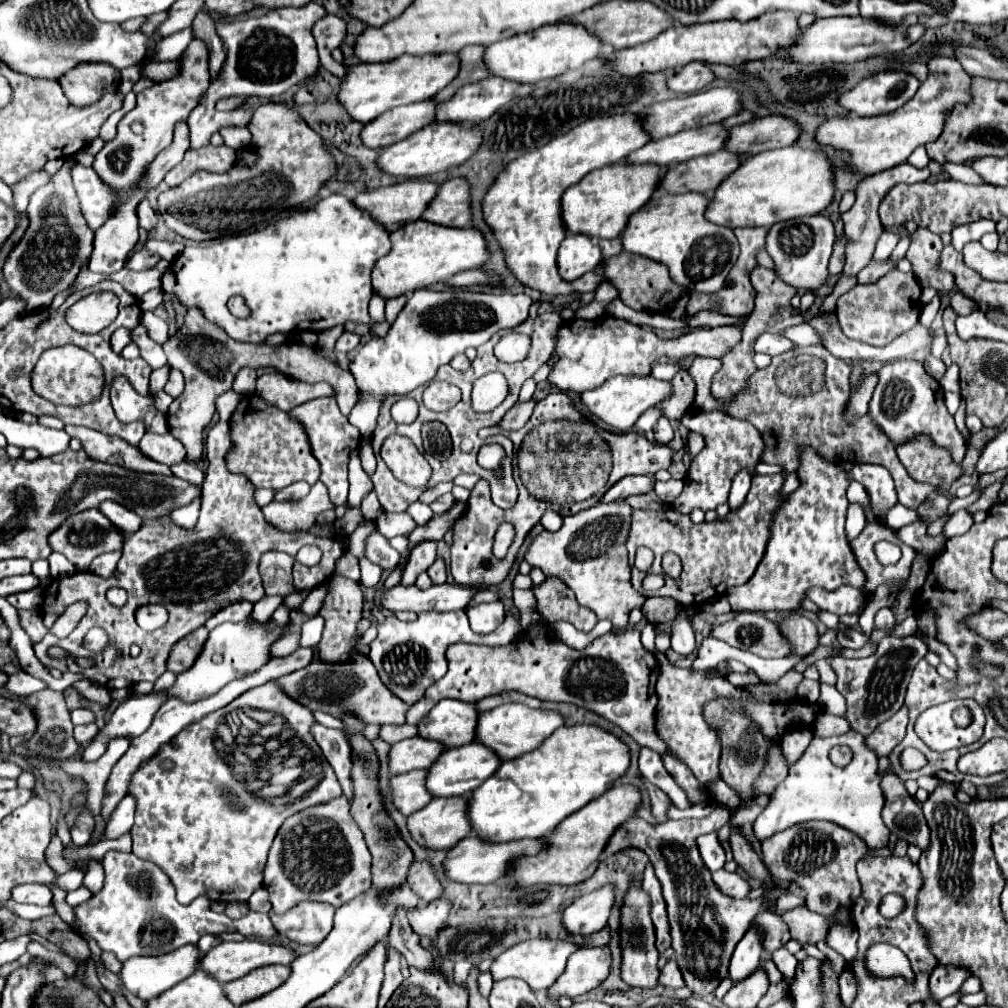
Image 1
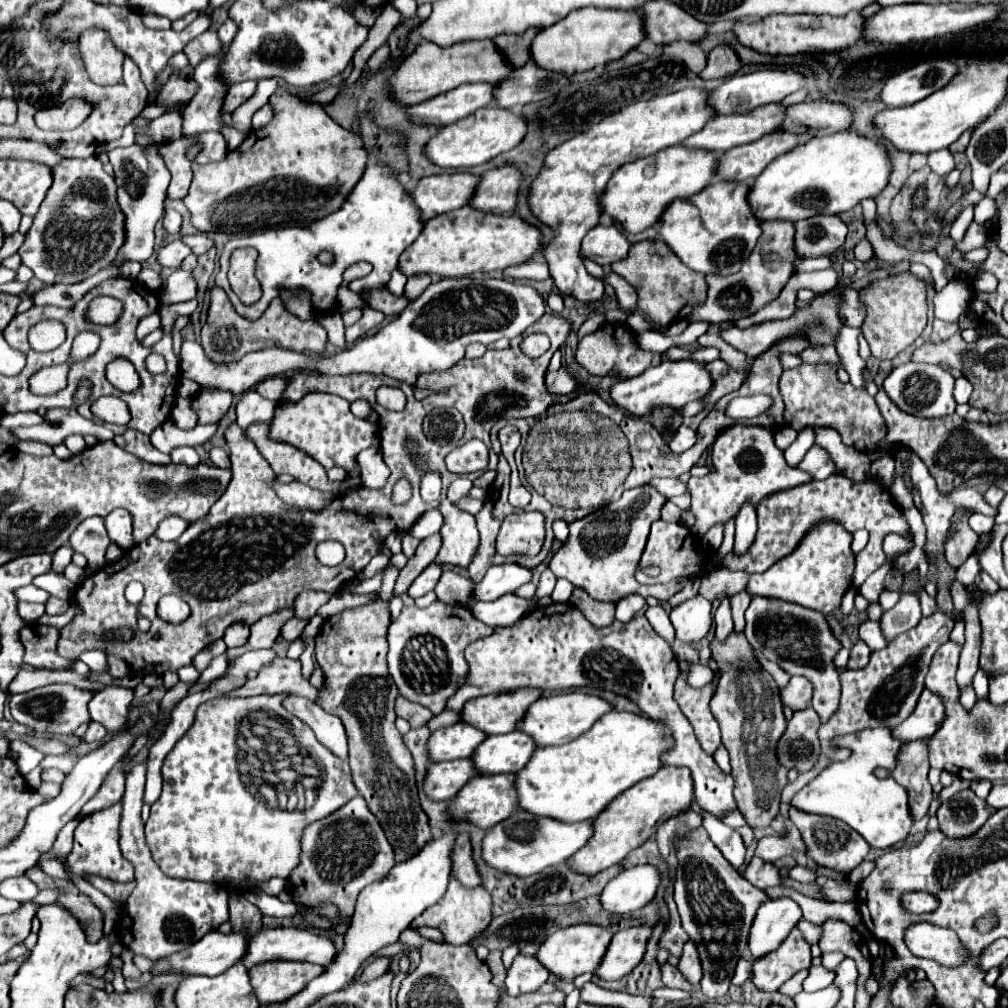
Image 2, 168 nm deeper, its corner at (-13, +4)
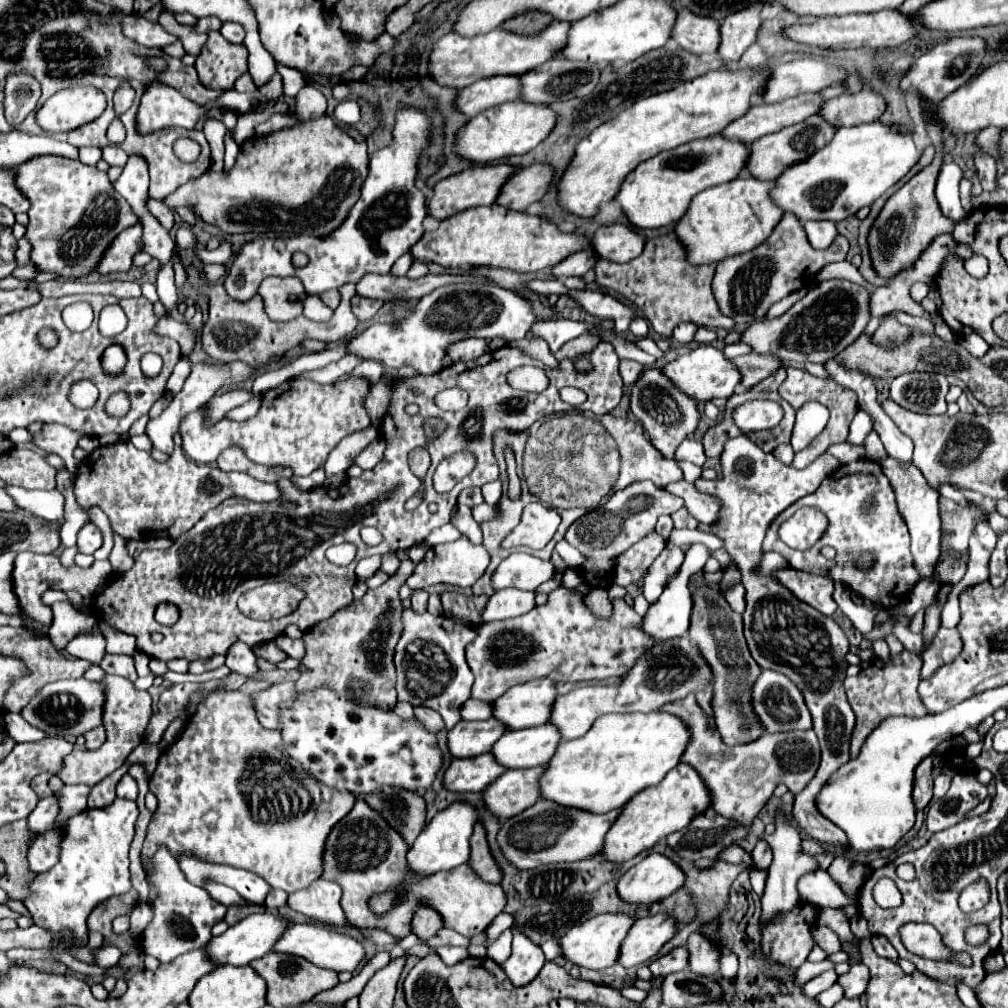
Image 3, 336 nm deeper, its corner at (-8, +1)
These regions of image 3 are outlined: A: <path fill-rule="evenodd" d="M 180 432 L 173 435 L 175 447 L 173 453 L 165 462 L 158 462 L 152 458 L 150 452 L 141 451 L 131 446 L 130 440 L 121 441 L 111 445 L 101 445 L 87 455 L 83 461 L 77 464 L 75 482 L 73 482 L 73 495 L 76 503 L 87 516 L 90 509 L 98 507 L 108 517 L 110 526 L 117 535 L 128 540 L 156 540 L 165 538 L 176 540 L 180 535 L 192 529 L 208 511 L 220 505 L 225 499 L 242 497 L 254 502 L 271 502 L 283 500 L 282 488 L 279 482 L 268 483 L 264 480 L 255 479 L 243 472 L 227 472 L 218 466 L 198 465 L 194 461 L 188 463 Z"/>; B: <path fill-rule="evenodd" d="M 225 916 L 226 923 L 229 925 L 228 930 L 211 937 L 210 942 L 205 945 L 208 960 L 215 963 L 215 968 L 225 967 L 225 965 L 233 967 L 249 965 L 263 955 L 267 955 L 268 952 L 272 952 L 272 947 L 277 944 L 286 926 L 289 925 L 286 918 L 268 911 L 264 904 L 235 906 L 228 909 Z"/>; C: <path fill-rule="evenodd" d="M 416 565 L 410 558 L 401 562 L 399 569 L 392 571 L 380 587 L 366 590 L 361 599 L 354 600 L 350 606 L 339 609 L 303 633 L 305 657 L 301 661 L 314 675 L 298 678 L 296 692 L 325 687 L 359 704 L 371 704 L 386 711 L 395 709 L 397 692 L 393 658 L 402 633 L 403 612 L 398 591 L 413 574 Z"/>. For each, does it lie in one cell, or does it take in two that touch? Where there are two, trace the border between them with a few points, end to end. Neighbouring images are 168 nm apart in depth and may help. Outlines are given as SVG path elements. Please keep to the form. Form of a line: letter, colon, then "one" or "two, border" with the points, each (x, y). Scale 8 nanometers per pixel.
A: one
B: two, border (267, 911), (252, 913), (229, 926)
C: one

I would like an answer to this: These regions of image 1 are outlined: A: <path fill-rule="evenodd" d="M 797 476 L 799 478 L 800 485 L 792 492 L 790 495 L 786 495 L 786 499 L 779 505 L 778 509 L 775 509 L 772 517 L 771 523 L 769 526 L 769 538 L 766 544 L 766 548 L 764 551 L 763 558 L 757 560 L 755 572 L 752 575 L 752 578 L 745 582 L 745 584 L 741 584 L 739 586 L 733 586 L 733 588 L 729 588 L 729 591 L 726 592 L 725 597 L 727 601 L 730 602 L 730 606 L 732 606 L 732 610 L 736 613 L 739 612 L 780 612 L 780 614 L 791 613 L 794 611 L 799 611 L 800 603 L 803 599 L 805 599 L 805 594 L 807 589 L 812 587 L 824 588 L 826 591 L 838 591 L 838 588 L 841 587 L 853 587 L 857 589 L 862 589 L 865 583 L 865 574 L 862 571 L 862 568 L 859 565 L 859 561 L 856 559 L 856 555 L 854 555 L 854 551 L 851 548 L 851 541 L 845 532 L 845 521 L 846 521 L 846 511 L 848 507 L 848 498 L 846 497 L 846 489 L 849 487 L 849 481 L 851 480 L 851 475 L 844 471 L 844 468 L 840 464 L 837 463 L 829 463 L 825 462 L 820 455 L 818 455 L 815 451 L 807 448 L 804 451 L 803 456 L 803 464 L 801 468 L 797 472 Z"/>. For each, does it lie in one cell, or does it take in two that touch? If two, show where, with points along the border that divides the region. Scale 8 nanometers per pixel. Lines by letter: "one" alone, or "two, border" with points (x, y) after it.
A: one

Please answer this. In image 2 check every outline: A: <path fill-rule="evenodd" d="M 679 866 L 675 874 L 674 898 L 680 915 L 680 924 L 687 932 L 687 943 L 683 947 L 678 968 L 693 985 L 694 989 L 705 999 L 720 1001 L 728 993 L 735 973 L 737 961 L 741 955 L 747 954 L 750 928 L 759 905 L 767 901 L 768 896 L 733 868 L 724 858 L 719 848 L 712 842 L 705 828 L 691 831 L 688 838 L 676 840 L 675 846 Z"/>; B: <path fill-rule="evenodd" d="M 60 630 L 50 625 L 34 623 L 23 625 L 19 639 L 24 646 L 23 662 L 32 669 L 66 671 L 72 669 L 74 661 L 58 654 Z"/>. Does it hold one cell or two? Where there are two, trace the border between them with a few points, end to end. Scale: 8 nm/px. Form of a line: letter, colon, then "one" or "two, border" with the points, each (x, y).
A: two, border (688, 939), (694, 942), (702, 967), (698, 990)
B: one

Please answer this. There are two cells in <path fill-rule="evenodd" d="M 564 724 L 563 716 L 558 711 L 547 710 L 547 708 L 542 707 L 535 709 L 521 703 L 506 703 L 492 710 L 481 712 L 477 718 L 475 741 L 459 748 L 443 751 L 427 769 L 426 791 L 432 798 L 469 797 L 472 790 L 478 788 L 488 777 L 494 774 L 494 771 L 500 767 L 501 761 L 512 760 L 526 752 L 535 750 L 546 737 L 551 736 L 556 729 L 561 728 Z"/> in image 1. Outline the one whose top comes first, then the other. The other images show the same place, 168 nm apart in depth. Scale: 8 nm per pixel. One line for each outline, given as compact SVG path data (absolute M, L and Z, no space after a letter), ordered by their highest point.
M506 703L479 713L475 728L475 742L490 748L490 751L498 756L499 761L512 760L535 750L546 737L551 736L564 724L563 716L558 711L542 707L535 709L521 703Z
M470 742L459 748L443 751L427 769L426 791L432 798L469 797L472 790L478 788L500 767L501 761L490 748L478 742Z

